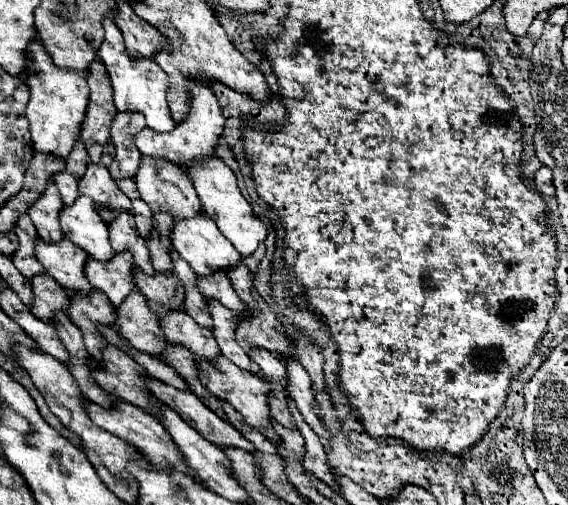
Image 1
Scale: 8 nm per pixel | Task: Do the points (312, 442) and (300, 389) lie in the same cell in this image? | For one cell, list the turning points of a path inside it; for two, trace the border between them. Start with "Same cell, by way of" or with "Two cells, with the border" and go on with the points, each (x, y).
Two cells, with the border (289, 397), (292, 397), (292, 400), (296, 403), (297, 409), (300, 411), (302, 418), (308, 423), (308, 426), (326, 442)

